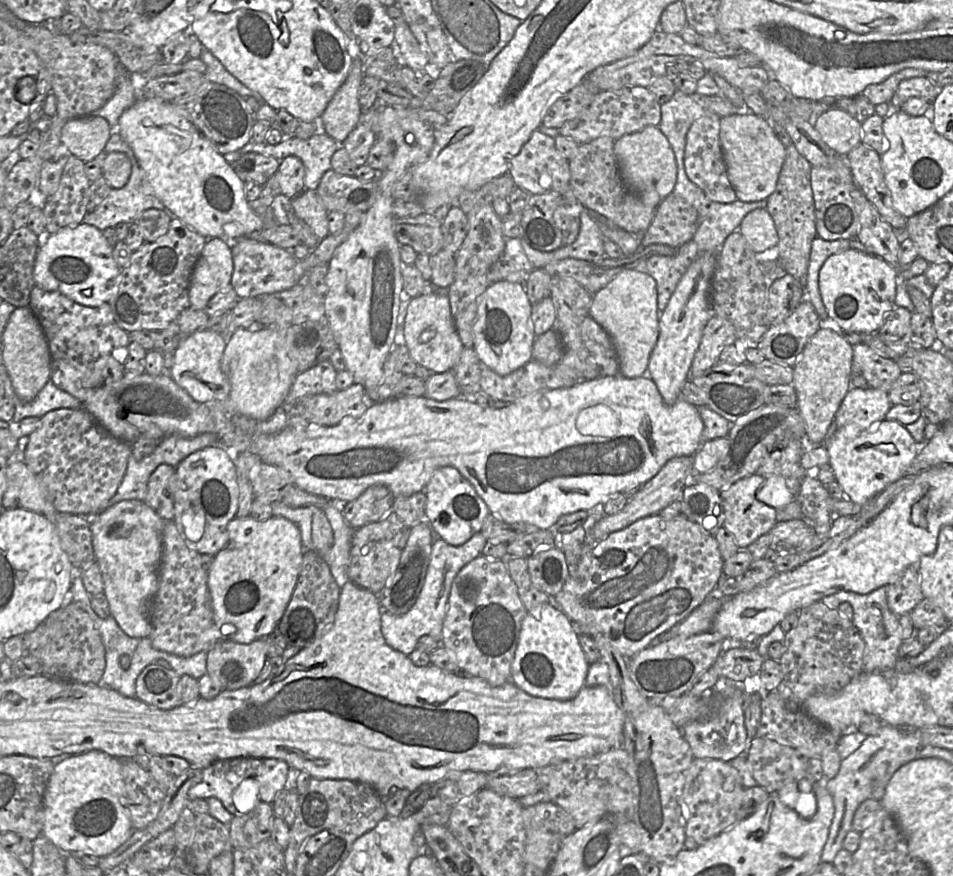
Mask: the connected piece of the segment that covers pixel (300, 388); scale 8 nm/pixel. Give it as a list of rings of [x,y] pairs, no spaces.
[[[329,359],[299,373],[281,408],[287,410],[289,404],[295,403],[301,397],[334,393],[337,391],[336,375],[337,370]]]

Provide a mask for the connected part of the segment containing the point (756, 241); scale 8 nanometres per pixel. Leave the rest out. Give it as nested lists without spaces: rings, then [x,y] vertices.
[[[765,208],[750,211],[742,219],[738,231],[754,253],[776,247],[779,242],[773,219]]]

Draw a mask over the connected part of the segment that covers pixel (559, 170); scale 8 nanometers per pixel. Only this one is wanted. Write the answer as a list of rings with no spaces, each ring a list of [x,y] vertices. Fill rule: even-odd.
[[[535,130],[518,154],[509,160],[509,175],[516,187],[530,194],[542,194],[560,189],[568,189],[570,181],[569,160],[555,146],[555,138]]]

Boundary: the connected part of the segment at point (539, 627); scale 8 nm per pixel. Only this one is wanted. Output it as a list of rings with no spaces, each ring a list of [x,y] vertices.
[[[552,601],[528,611],[522,621],[519,641],[511,666],[512,681],[531,696],[570,700],[585,685],[589,663],[572,621]]]

